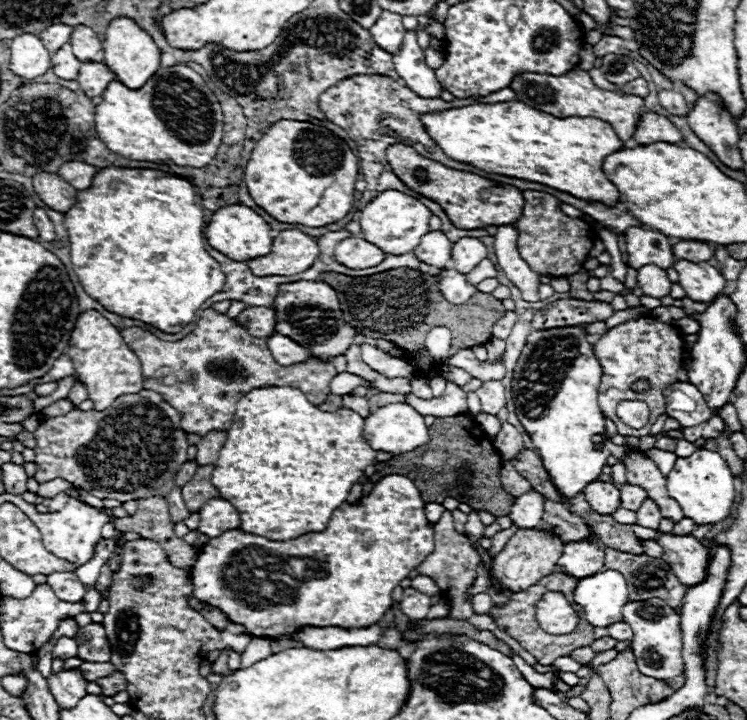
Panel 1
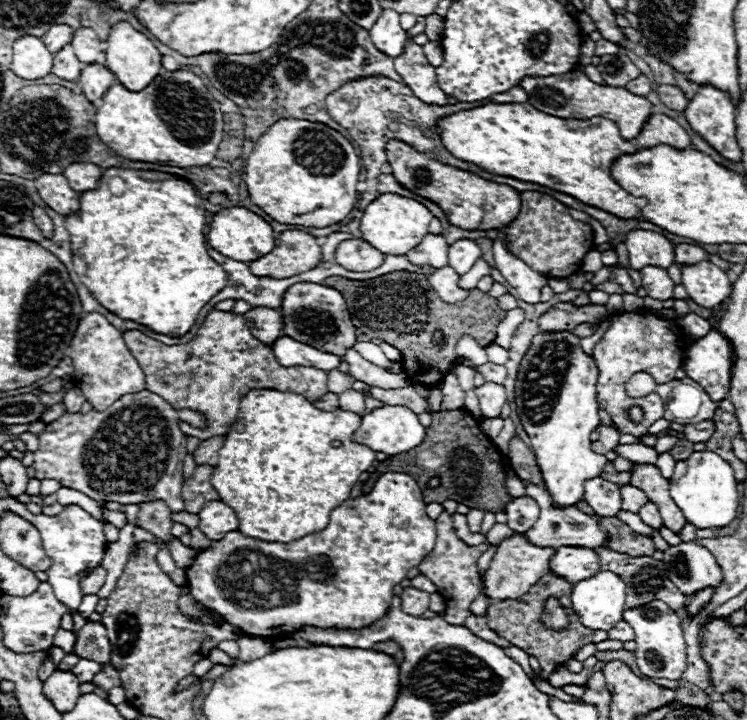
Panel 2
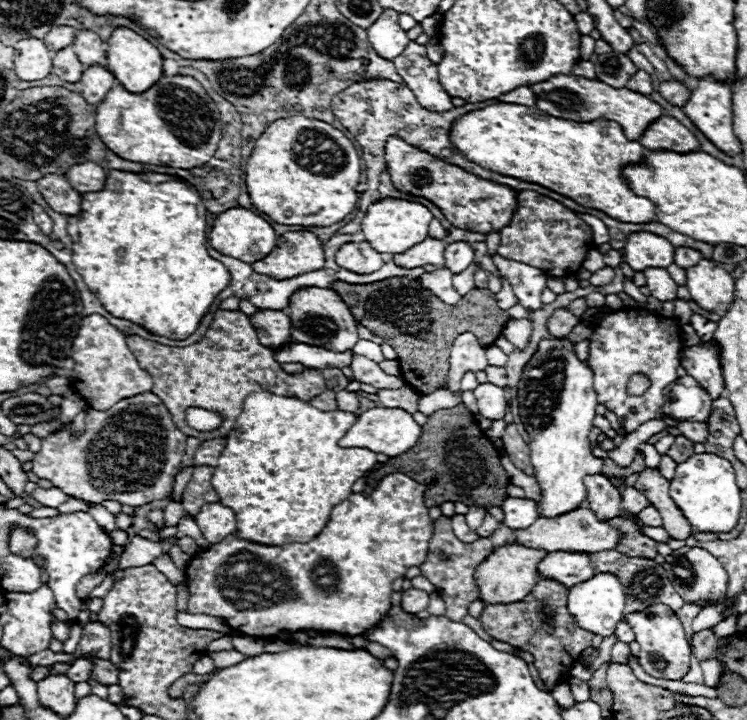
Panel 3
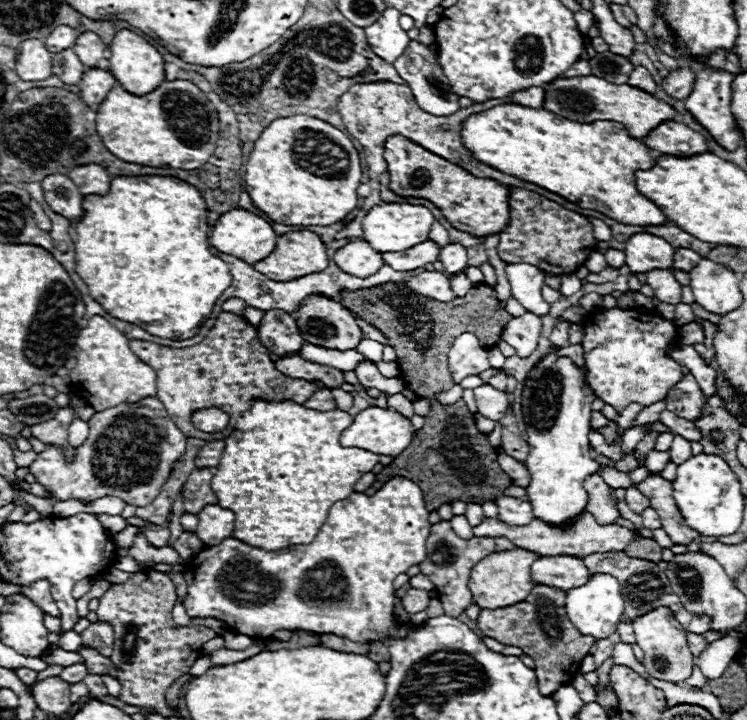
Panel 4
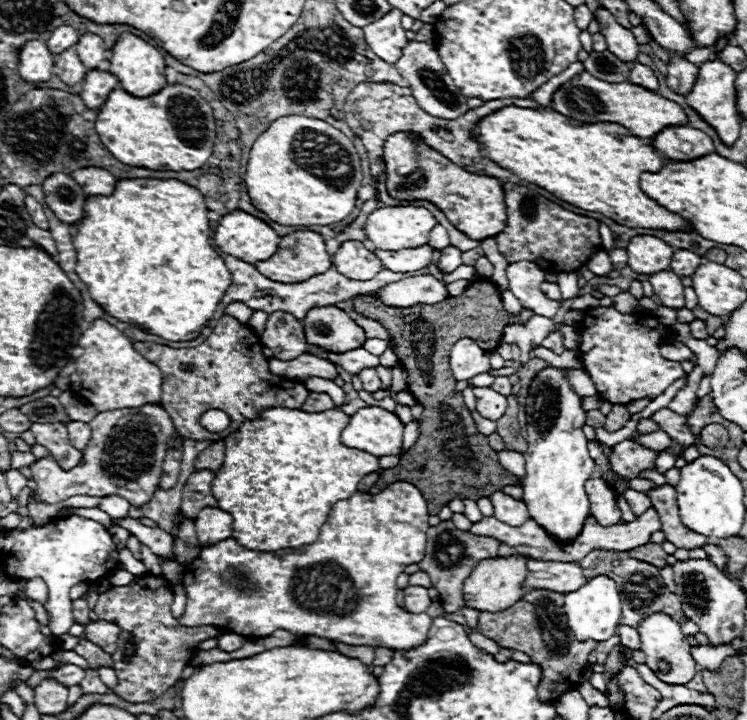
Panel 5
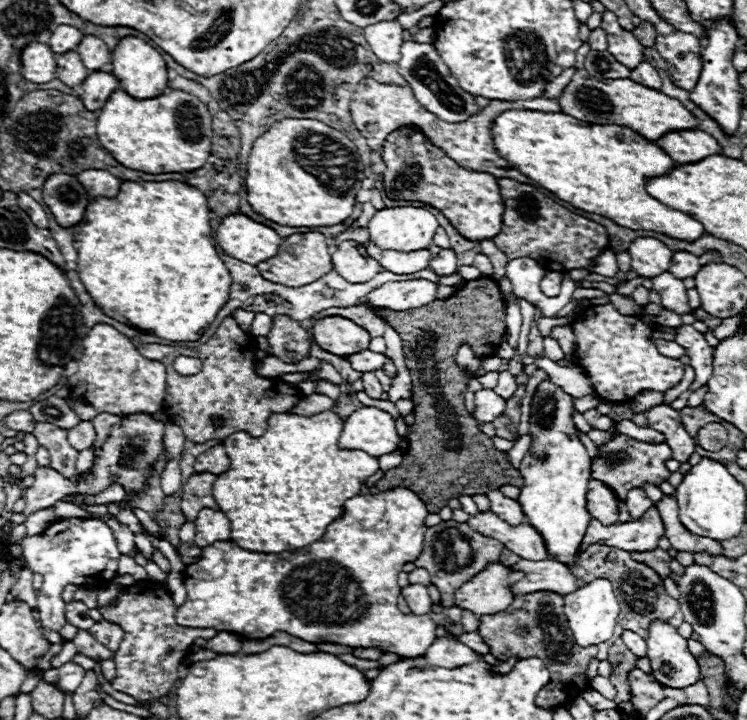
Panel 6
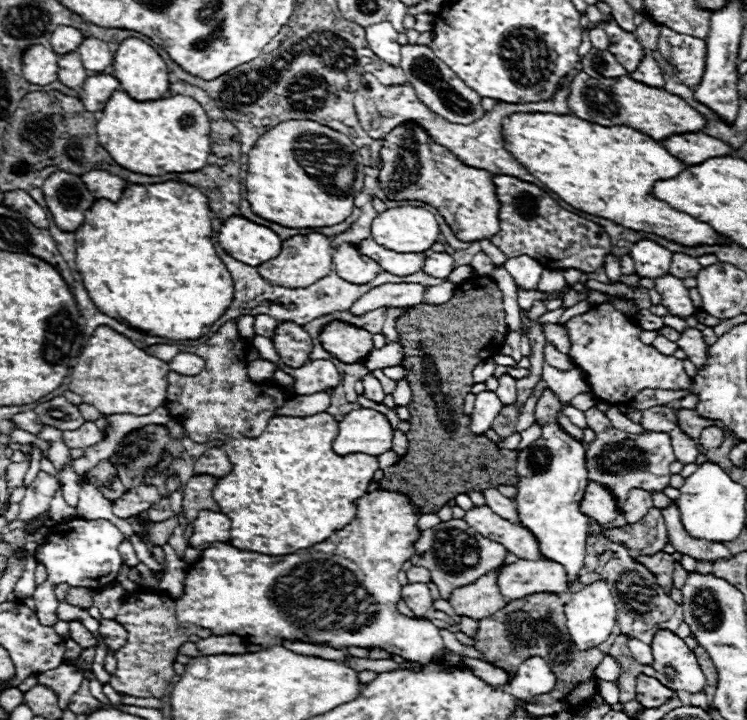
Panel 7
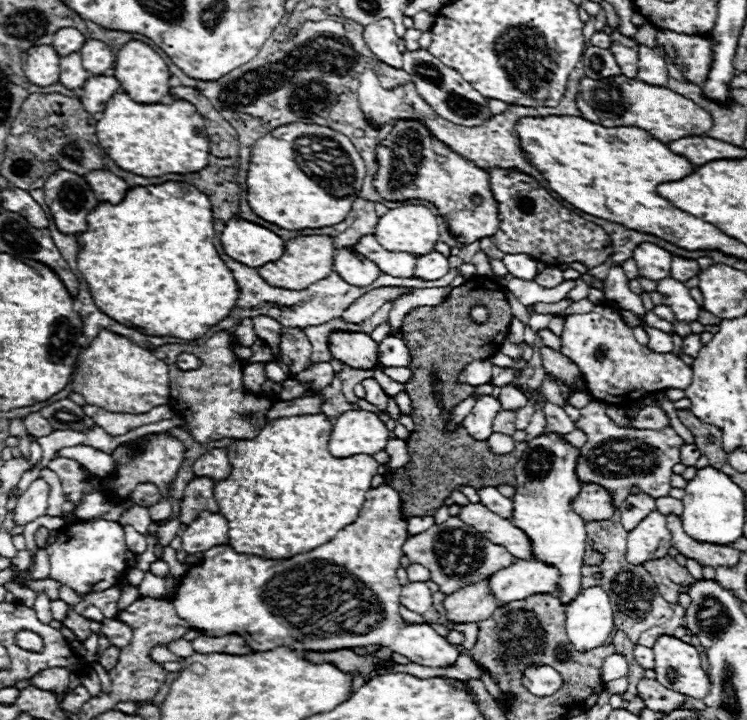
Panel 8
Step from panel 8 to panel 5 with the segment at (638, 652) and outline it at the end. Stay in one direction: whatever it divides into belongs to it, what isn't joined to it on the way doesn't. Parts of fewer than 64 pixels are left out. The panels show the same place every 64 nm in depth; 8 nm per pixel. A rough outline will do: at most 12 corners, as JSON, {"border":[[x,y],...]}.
{"border":[[620,626],[620,642],[630,650],[640,650],[640,636],[630,626]]}

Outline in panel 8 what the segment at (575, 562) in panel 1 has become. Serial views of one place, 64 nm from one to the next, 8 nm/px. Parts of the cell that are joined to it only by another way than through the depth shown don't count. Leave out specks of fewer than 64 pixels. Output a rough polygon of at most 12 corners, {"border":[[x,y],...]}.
{"border":[[518,560],[490,576],[490,594],[508,604],[556,592],[558,570]]}

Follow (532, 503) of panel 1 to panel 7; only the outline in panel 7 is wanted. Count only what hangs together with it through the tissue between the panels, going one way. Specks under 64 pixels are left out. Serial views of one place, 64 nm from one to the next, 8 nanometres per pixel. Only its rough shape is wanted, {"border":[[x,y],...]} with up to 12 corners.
{"border":[[496,488],[482,492],[486,506],[500,518],[518,522],[516,502]]}

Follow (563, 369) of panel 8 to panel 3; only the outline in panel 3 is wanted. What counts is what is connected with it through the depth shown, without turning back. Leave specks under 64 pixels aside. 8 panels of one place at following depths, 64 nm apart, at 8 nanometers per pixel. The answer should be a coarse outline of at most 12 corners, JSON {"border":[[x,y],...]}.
{"border":[[556,310],[548,320],[554,338],[566,338],[580,320],[568,310]]}

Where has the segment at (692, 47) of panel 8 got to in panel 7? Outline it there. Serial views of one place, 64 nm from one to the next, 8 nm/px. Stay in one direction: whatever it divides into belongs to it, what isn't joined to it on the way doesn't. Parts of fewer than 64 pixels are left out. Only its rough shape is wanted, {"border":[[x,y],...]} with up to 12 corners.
{"border":[[660,26],[658,52],[698,86],[706,40]]}

